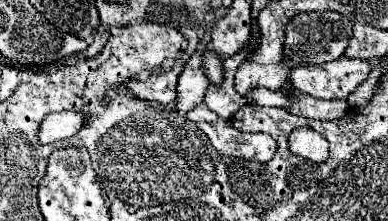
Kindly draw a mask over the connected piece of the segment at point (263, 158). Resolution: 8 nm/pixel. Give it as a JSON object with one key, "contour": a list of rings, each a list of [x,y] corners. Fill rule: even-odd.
{"contour":[[[228,121],[198,123],[198,127],[208,135],[214,149],[226,157],[238,157],[246,161],[268,163],[276,153],[276,141],[266,133],[244,133],[228,125]]]}

